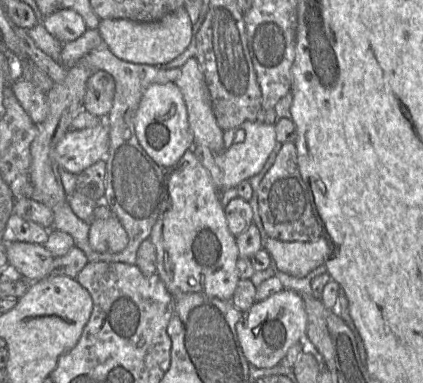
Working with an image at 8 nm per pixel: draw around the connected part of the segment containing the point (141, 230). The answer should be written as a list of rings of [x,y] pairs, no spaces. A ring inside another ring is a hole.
[[[102,46],[83,56],[79,62],[89,71],[105,71],[115,80],[116,93],[108,117],[110,146],[106,161],[105,202],[124,227],[127,246],[118,253],[99,253],[89,244],[91,223],[78,218],[68,201],[57,204],[52,210],[52,229],[65,232],[73,237],[75,247],[81,249],[89,262],[136,263],[140,244],[149,238],[151,230],[160,214],[163,200],[163,181],[166,167],[159,166],[141,147],[135,134],[135,117],[141,98],[146,89],[154,83],[175,82],[181,68],[164,69],[159,66],[135,64],[117,58],[108,47]]]

